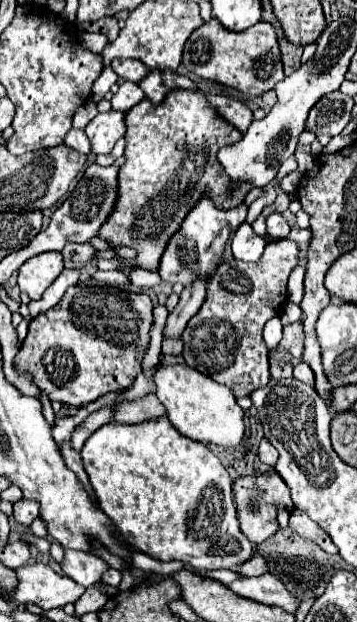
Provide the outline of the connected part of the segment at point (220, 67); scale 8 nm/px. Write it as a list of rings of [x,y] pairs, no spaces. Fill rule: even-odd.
[[[208,20],[198,30],[194,30],[186,42],[182,64],[200,78],[220,82],[252,96],[260,96],[272,90],[276,82],[284,80],[276,32],[268,22],[258,22],[246,32],[230,32],[222,28],[218,20]]]

